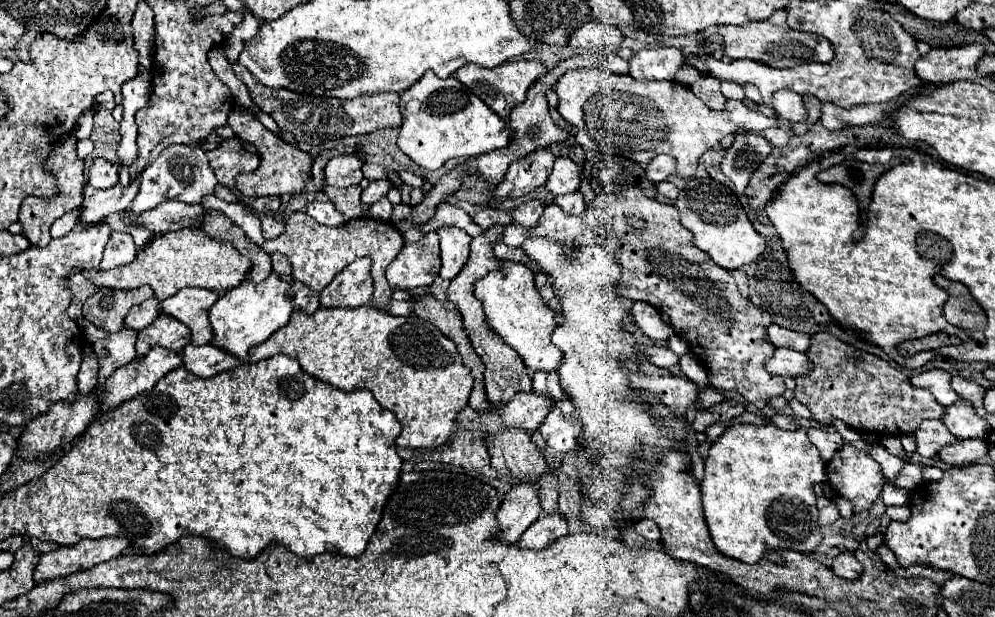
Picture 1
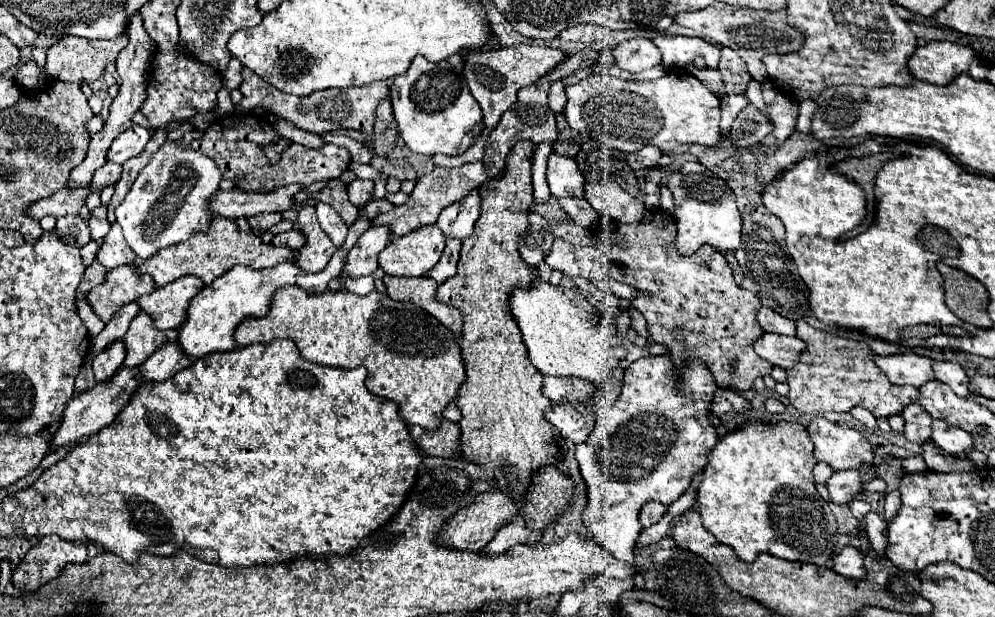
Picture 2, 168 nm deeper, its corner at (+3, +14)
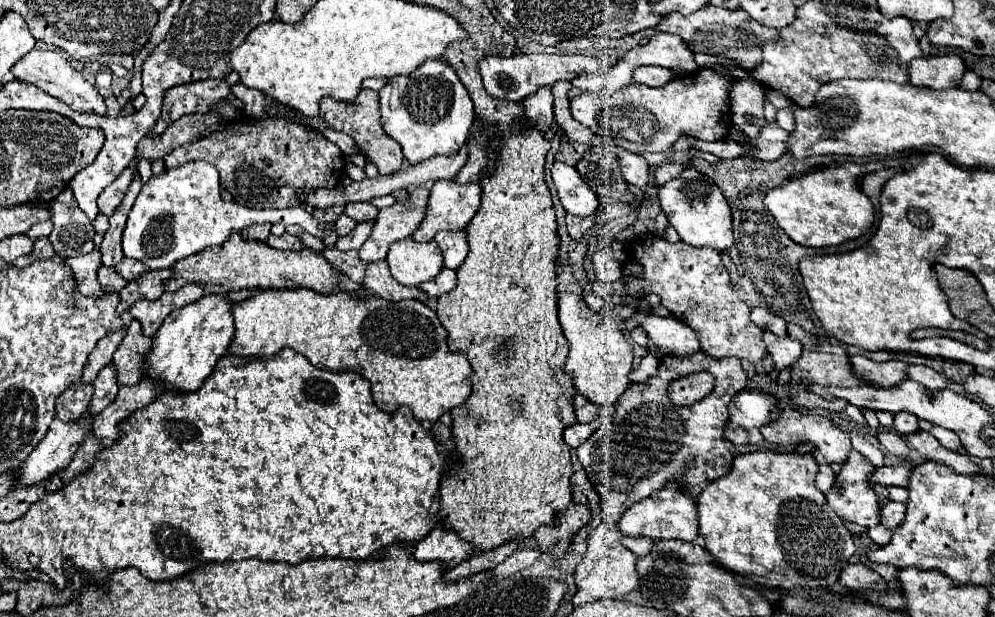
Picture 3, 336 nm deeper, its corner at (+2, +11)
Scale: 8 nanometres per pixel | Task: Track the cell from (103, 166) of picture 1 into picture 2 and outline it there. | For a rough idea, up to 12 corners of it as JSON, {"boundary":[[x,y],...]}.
{"boundary":[[103,164],[93,174],[93,186],[103,190],[121,178],[119,164]]}

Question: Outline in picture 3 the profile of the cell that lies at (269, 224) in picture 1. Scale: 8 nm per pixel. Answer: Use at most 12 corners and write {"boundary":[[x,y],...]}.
{"boundary":[[270,223],[242,229],[248,239],[266,241],[270,235]]}

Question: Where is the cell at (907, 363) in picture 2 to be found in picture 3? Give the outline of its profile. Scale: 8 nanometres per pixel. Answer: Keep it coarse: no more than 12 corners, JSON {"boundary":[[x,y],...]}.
{"boundary":[[852,355],[852,367],[864,379],[896,387],[908,379],[904,361],[876,363]]}

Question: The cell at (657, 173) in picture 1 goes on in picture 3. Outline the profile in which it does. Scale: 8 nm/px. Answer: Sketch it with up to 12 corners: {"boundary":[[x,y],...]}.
{"boundary":[[620,153],[620,169],[628,183],[644,187],[650,165],[642,155]]}

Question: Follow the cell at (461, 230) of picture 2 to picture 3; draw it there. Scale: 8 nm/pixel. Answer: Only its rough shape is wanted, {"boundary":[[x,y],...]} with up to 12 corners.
{"boundary":[[438,231],[444,267],[460,267],[468,255],[466,231]]}

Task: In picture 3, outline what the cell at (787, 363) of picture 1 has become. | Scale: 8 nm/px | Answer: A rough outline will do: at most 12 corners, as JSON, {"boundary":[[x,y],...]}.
{"boundary":[[764,331],[774,369],[792,367],[802,355],[802,343]]}

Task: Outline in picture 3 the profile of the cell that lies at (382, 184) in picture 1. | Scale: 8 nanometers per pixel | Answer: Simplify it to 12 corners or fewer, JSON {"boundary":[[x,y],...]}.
{"boundary":[[368,201],[348,203],[344,213],[354,221],[374,221],[378,209]]}

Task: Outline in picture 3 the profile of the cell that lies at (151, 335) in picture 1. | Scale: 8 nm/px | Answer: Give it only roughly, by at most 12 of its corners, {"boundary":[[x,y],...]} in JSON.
{"boundary":[[134,319],[114,353],[120,385],[136,385],[152,339]]}

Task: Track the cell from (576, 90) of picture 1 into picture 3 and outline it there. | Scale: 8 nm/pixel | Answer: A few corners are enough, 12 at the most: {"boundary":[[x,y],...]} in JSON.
{"boundary":[[728,79],[580,93],[572,117],[630,153],[730,131]]}

